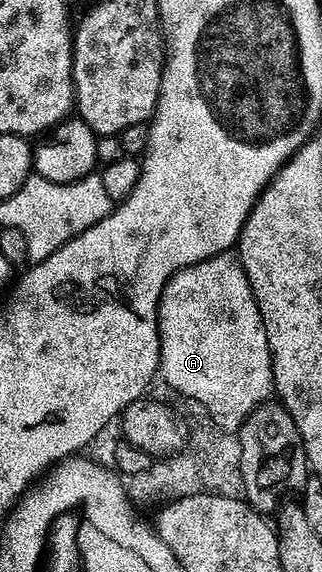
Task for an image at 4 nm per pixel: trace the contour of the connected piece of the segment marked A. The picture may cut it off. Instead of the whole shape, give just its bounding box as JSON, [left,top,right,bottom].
[158,252,275,431]

